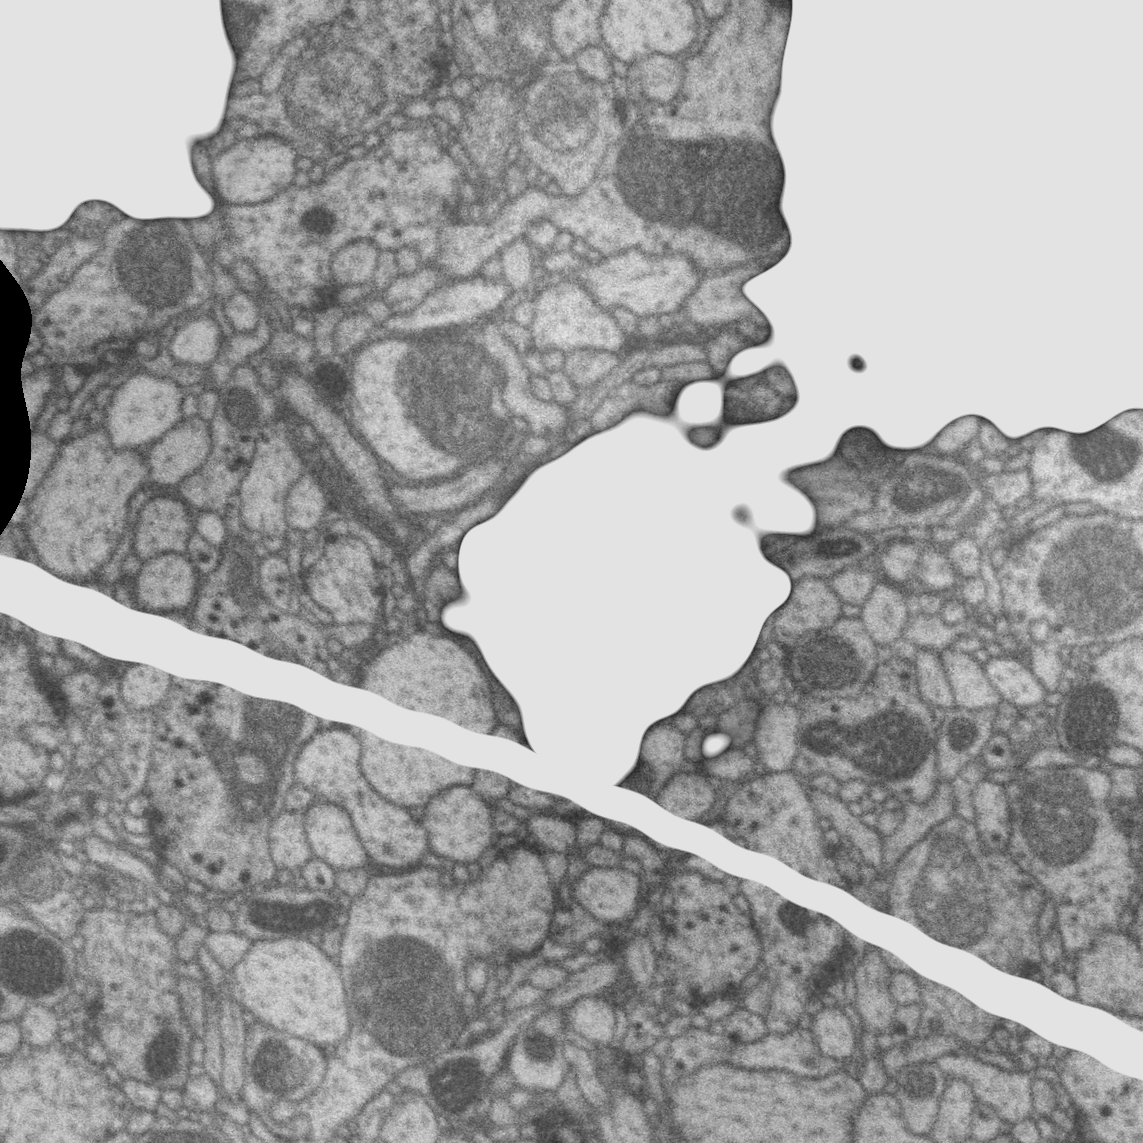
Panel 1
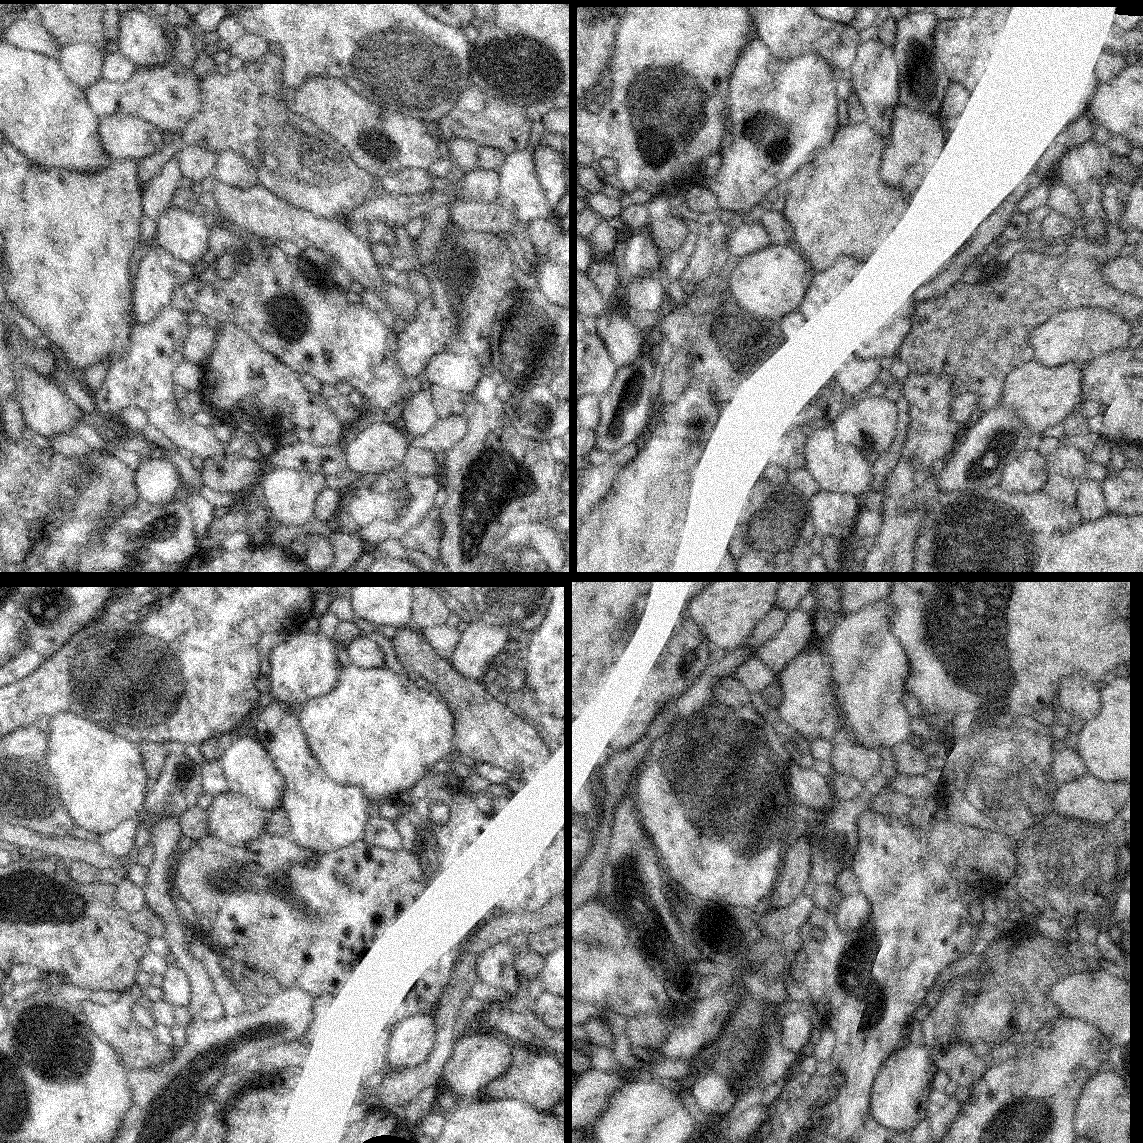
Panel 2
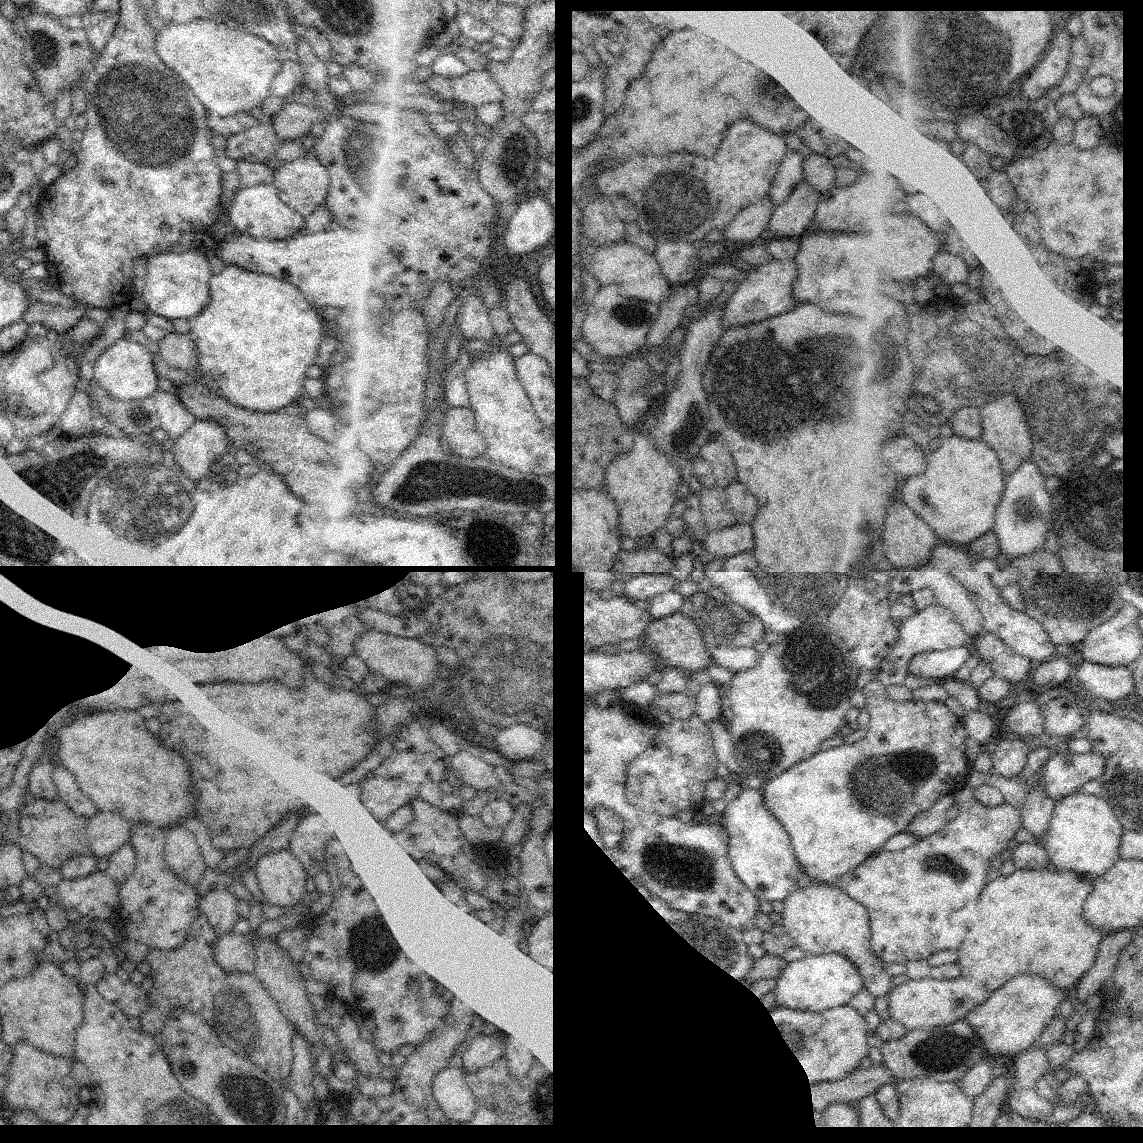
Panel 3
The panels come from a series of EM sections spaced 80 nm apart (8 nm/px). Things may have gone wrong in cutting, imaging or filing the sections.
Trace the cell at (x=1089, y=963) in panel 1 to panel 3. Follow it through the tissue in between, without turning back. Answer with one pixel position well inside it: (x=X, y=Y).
(x=43, y=1008)

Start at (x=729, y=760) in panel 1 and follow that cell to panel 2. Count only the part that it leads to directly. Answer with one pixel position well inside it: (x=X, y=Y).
(x=417, y=411)

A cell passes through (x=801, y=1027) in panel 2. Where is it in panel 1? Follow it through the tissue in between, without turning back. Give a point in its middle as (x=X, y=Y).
(x=243, y=314)

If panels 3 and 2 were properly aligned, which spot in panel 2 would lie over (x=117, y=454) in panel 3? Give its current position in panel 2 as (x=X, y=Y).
(x=464, y=566)

